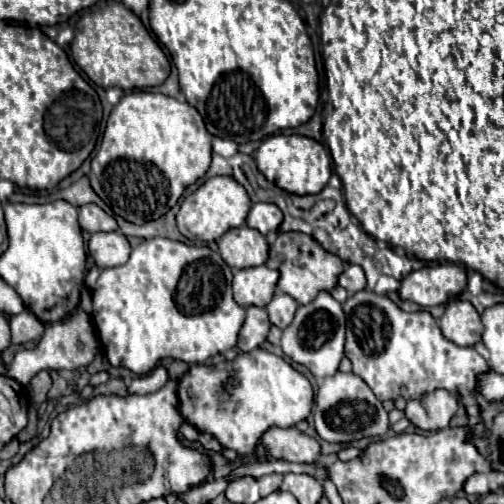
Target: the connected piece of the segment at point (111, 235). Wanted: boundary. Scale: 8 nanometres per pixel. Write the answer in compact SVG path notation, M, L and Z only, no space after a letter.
M95 232L89 238L89 254L101 270L123 266L129 260L129 250L127 238L119 232Z

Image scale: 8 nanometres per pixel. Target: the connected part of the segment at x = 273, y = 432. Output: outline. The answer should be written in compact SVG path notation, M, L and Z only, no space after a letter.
M295 426L269 428L259 440L259 448L269 452L271 458L287 460L287 462L311 464L319 456L319 442L315 438L299 432Z

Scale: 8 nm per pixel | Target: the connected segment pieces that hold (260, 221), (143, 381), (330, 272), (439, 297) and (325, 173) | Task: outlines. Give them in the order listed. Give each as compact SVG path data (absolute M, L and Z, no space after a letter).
M257 202L251 206L247 216L247 226L259 230L261 234L275 232L283 222L283 212L269 202Z
M157 366L149 374L133 378L133 382L129 384L129 392L131 394L151 394L151 392L157 392L159 388L163 388L167 380L169 380L169 376L167 376L165 366Z
M277 232L275 240L269 246L269 268L279 270L277 290L289 294L299 304L309 304L321 290L331 290L337 284L339 274L343 272L343 260L327 252L313 236L303 232Z
M442 262L439 266L425 266L405 276L401 280L399 296L419 306L437 306L459 296L465 286L465 268L452 262Z
M273 134L263 140L263 144L255 152L257 168L269 178L269 182L277 184L281 190L291 194L319 194L331 176L331 156L329 152L313 138L299 134Z

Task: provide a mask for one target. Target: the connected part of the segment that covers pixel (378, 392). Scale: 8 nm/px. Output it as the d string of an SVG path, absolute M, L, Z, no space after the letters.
M359 290L347 298L347 302L343 304L343 312L347 316L345 356L353 364L353 374L363 378L379 400L395 400L397 396L403 396L405 400L419 398L421 394L433 392L437 388L453 390L459 396L469 396L477 386L477 376L489 372L487 360L481 354L477 354L477 350L473 346L461 348L461 346L449 342L441 334L437 320L425 310L409 314L409 312L403 312L387 296L375 294L371 290Z

